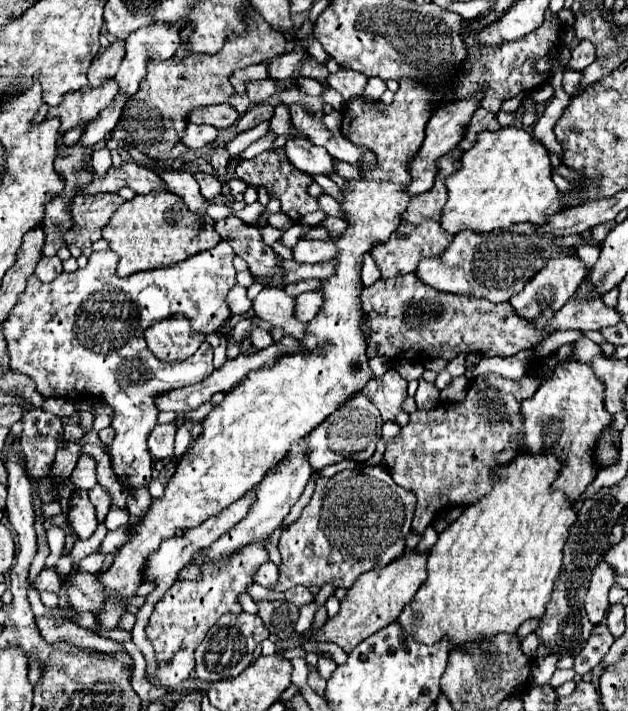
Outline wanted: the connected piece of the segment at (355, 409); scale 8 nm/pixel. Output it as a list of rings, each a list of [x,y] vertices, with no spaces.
[[[362,393],[350,397],[346,403],[342,403],[322,425],[318,425],[310,437],[308,437],[308,457],[310,465],[314,469],[328,467],[332,463],[354,459],[354,461],[368,461],[372,459],[376,451],[376,443],[380,439],[380,413],[374,407],[374,403],[368,397],[362,397]]]

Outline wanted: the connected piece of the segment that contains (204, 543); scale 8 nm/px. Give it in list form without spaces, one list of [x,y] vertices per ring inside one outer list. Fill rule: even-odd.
[[[256,487],[250,489],[250,493],[246,493],[246,497],[240,497],[238,501],[234,501],[234,505],[228,505],[226,509],[222,509],[222,513],[218,513],[218,515],[206,519],[202,525],[198,525],[198,527],[194,527],[194,529],[188,529],[182,537],[172,537],[170,541],[164,541],[164,543],[160,545],[160,549],[158,549],[154,555],[150,555],[150,559],[146,561],[144,579],[146,579],[146,581],[156,581],[158,587],[156,587],[156,591],[152,591],[152,593],[146,597],[144,607],[136,613],[136,623],[134,623],[134,629],[132,629],[132,641],[140,647],[144,659],[146,659],[146,677],[148,677],[148,679],[156,679],[156,675],[158,675],[158,661],[156,661],[156,657],[154,657],[154,647],[150,645],[150,639],[146,637],[146,621],[148,621],[148,617],[150,617],[150,613],[152,613],[152,609],[154,609],[154,605],[156,605],[156,601],[162,599],[162,595],[164,595],[164,593],[170,589],[170,585],[176,581],[176,573],[190,561],[190,557],[192,557],[200,547],[210,547],[214,541],[218,541],[218,537],[222,537],[222,533],[228,533],[238,521],[242,521],[242,517],[246,517],[246,513],[250,511],[250,505],[254,503],[254,497],[256,497]]]

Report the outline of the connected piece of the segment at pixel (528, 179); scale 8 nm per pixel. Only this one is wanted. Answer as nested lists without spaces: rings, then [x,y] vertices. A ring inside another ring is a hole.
[[[502,127],[498,131],[482,131],[478,133],[478,141],[470,151],[462,155],[462,169],[446,179],[448,201],[442,209],[442,227],[450,233],[458,233],[464,229],[474,231],[492,231],[506,229],[518,221],[530,221],[536,225],[544,225],[546,219],[562,209],[560,191],[552,181],[552,163],[548,157],[548,149],[536,141],[526,129],[518,127]]]

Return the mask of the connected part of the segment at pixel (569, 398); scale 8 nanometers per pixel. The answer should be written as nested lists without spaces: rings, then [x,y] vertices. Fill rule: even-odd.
[[[568,361],[562,369],[556,369],[554,377],[544,381],[530,399],[522,401],[522,419],[524,445],[518,449],[518,453],[542,453],[546,437],[546,447],[552,447],[548,451],[562,461],[562,469],[558,479],[552,483],[552,489],[562,491],[572,503],[578,501],[586,485],[596,477],[592,463],[596,439],[612,421],[610,413],[604,409],[604,385],[596,379],[588,365],[582,365],[580,361]]]

